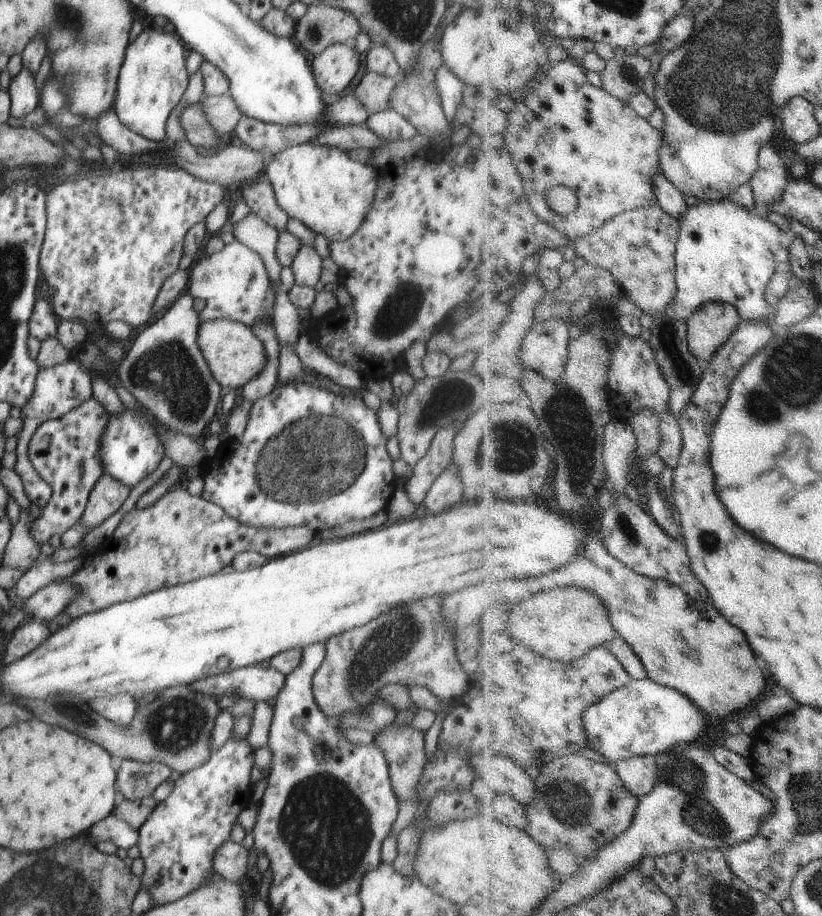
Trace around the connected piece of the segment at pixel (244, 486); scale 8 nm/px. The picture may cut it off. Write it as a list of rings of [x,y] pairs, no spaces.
[[[289,384],[275,387],[270,394],[252,404],[252,412],[248,418],[245,431],[237,439],[226,439],[221,443],[220,450],[211,459],[206,458],[200,465],[202,469],[203,488],[200,495],[204,500],[217,504],[228,516],[233,516],[240,524],[256,528],[294,528],[309,527],[310,530],[324,530],[344,524],[348,520],[366,520],[376,516],[380,510],[385,510],[390,498],[399,488],[393,471],[393,460],[386,451],[386,436],[378,422],[376,412],[367,407],[359,398],[353,396],[336,396],[326,388],[312,384]]]

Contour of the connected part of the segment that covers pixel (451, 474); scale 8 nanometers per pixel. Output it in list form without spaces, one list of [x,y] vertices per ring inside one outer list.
[[[448,464],[446,470],[442,470],[442,474],[434,480],[434,484],[427,491],[421,512],[444,512],[450,506],[454,506],[458,498],[462,498],[463,492],[464,486],[459,478],[459,469],[454,464]]]

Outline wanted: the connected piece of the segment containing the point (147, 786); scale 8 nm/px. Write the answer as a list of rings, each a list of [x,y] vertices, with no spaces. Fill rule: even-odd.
[[[132,759],[116,762],[116,788],[120,798],[136,800],[153,796],[154,790],[168,781],[172,769],[162,763],[143,763]]]

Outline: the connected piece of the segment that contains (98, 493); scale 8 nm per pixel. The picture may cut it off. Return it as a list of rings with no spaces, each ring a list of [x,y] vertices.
[[[103,472],[94,485],[85,511],[79,520],[86,532],[94,530],[112,514],[116,514],[130,491],[128,486],[114,480],[114,476]]]

